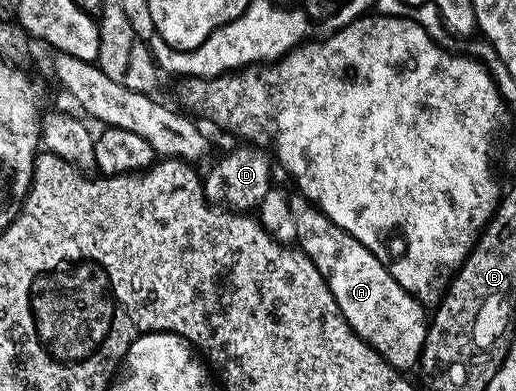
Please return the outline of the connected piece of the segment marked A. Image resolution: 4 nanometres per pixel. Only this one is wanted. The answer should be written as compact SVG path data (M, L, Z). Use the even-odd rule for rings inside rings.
M300 195L294 196L291 211L295 215L297 228L296 244L311 259L311 263L315 263L319 275L323 275L331 295L335 295L335 303L339 303L343 319L347 319L361 340L395 368L409 371L412 365L416 366L429 329L426 306L412 293L399 287L387 267L383 267L383 263L379 263L379 259L375 259L375 255L371 255L359 239L340 229L310 201Z

